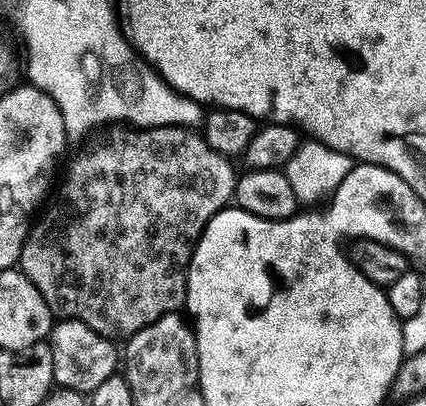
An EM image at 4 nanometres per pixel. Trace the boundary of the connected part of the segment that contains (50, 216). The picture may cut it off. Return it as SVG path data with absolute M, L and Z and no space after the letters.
M141 127L112 131L115 132L100 147L93 148L88 155L77 156L68 165L55 204L47 212L44 210L31 230L27 232L27 239L19 254L17 267L18 270L26 273L29 281L33 281L33 285L37 285L41 297L45 297L45 301L56 316L81 321L112 341L126 341L141 329L145 329L145 325L157 321L162 315L178 312L186 304L187 267L191 264L195 246L202 237L207 222L232 202L237 171L231 168L232 160L228 156L211 149L202 134L190 127Z

